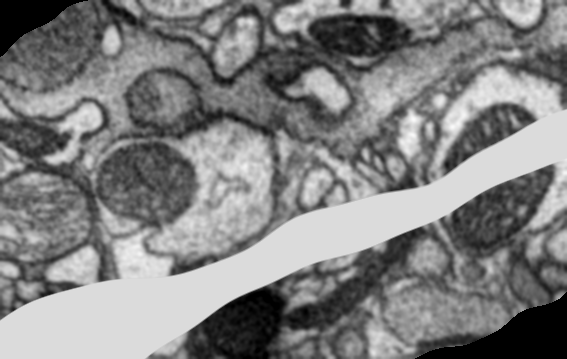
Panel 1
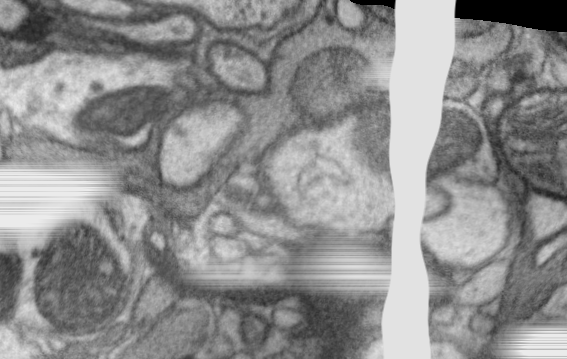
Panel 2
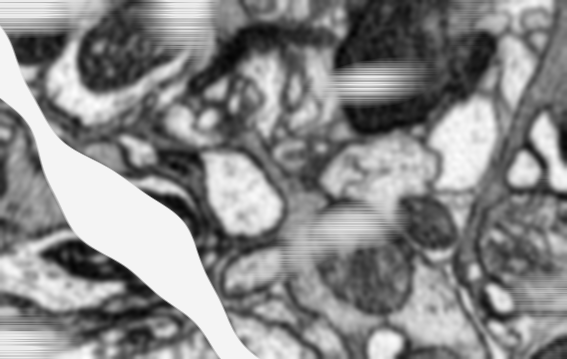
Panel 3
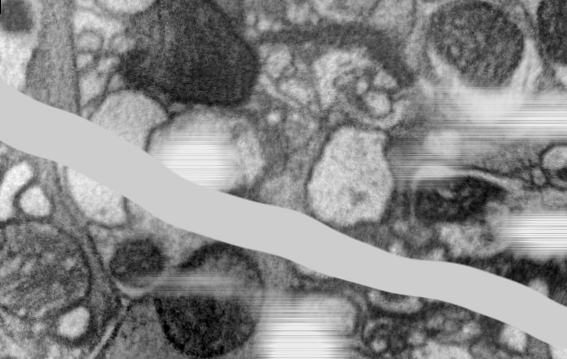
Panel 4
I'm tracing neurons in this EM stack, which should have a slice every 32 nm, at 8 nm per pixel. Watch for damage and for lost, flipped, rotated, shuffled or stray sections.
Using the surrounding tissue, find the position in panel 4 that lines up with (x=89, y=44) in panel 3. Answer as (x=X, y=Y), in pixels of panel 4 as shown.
(x=516, y=42)

